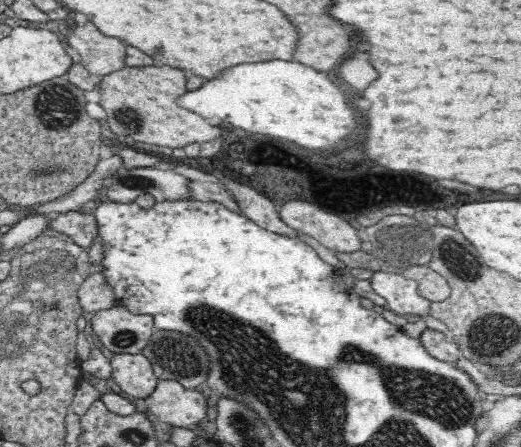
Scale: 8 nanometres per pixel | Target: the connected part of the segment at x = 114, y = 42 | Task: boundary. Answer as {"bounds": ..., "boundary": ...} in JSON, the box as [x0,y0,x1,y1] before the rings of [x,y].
{"bounds":[67,22,127,77],"boundary":[[[90,22],[83,26],[71,24],[71,28],[74,29],[70,29],[71,32],[67,36],[68,44],[77,50],[81,56],[80,64],[91,74],[104,77],[126,67],[127,43],[121,39],[105,36]]]}

